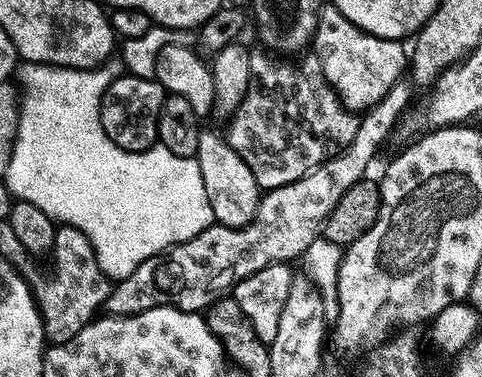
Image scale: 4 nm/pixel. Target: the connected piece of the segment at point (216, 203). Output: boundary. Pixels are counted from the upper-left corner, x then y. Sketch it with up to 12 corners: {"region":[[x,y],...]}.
{"region":[[201,132],[195,158],[213,222],[240,229],[262,190],[227,140]]}

